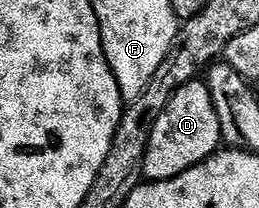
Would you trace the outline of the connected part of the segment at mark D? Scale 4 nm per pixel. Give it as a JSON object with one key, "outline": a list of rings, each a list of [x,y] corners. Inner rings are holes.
{"outline":[[[203,80],[190,82],[176,92],[170,103],[158,115],[150,143],[144,156],[144,177],[149,182],[169,181],[186,172],[190,167],[202,163],[221,148],[220,124],[210,99],[210,91]]]}

